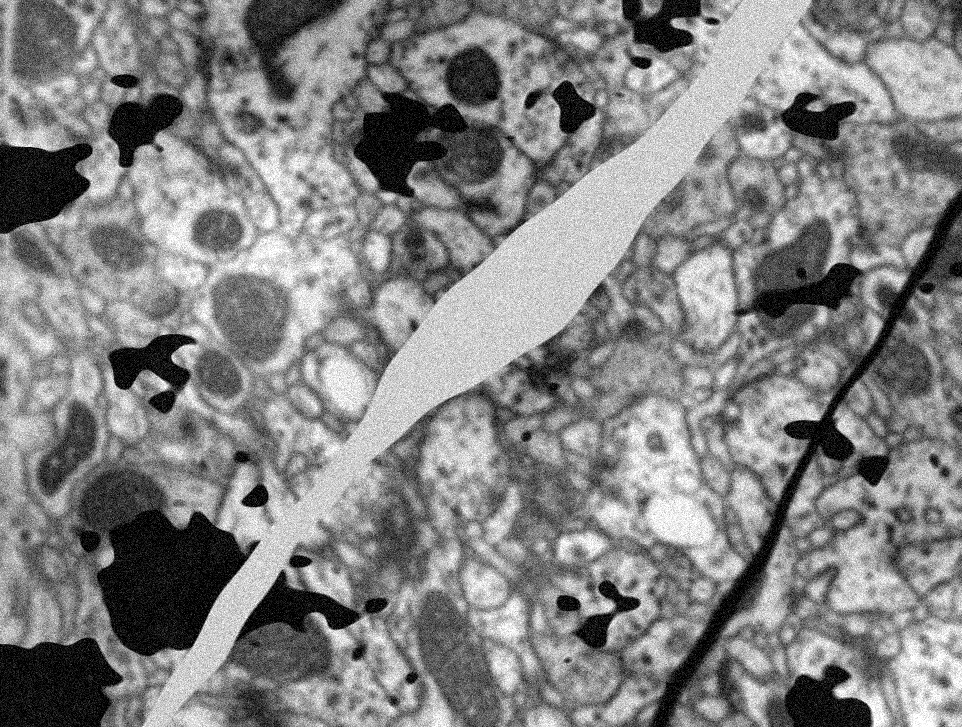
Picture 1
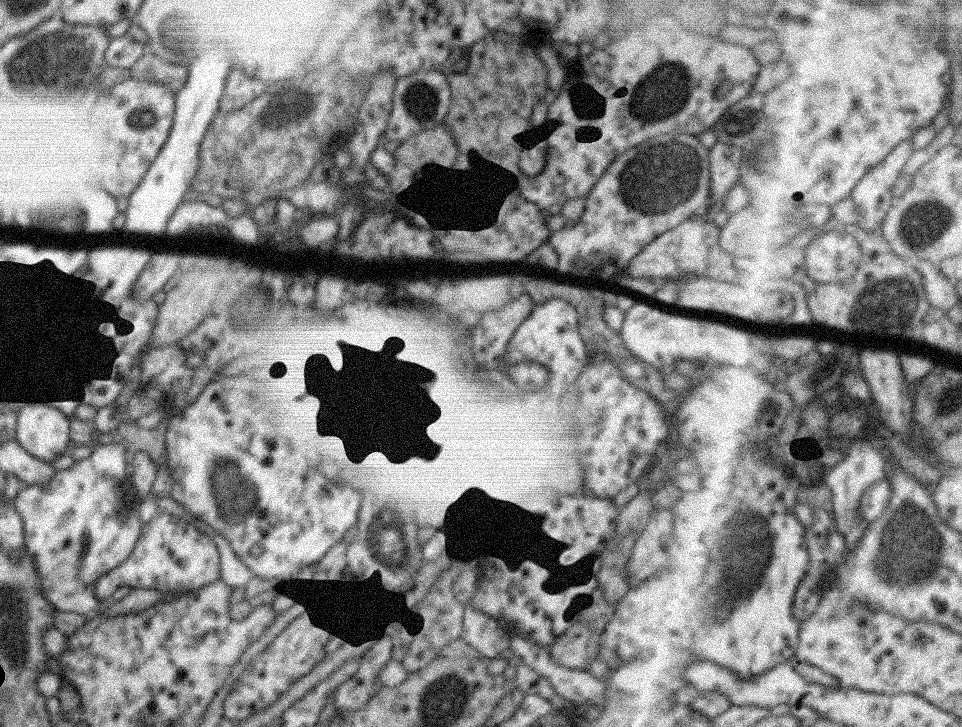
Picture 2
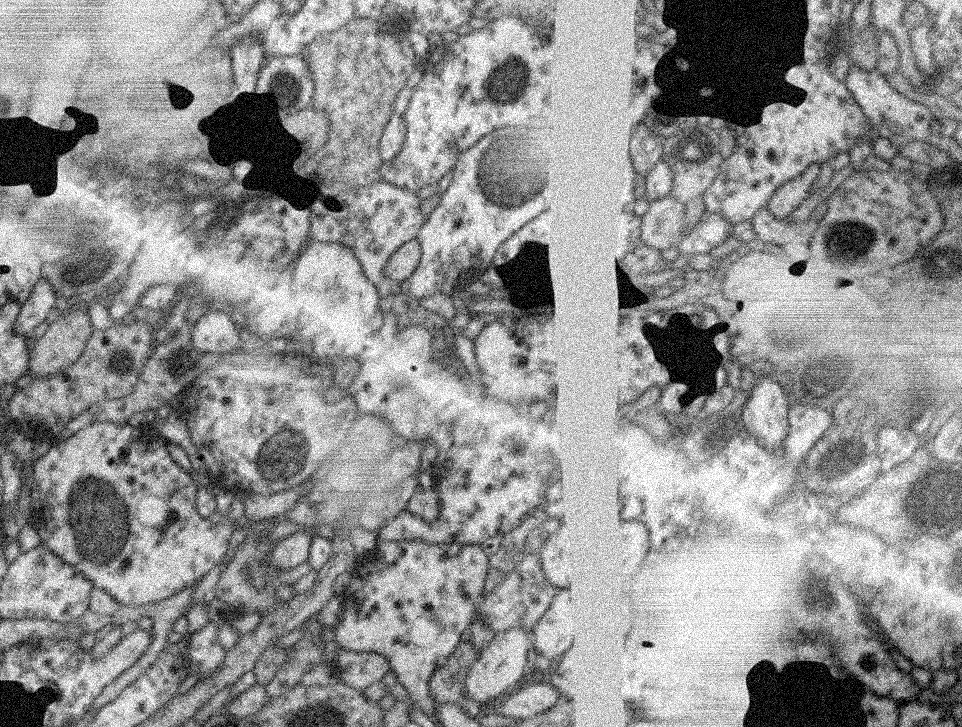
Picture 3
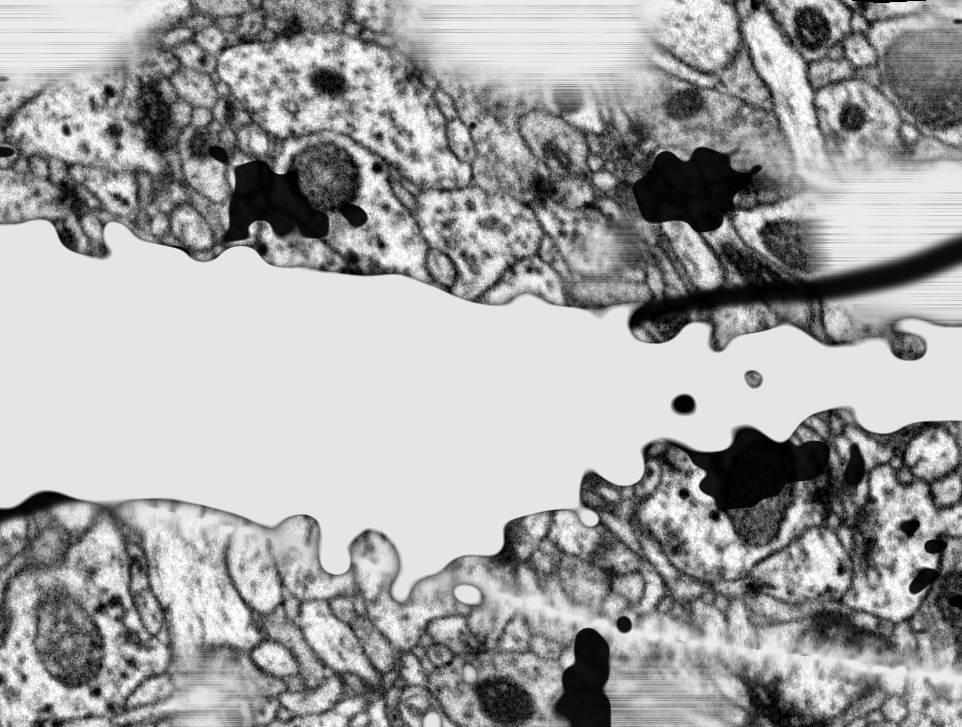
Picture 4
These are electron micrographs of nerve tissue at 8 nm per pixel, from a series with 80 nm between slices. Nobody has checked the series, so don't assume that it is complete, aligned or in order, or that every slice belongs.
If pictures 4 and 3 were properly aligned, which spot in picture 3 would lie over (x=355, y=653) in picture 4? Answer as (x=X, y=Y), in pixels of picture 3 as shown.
(x=468, y=691)

